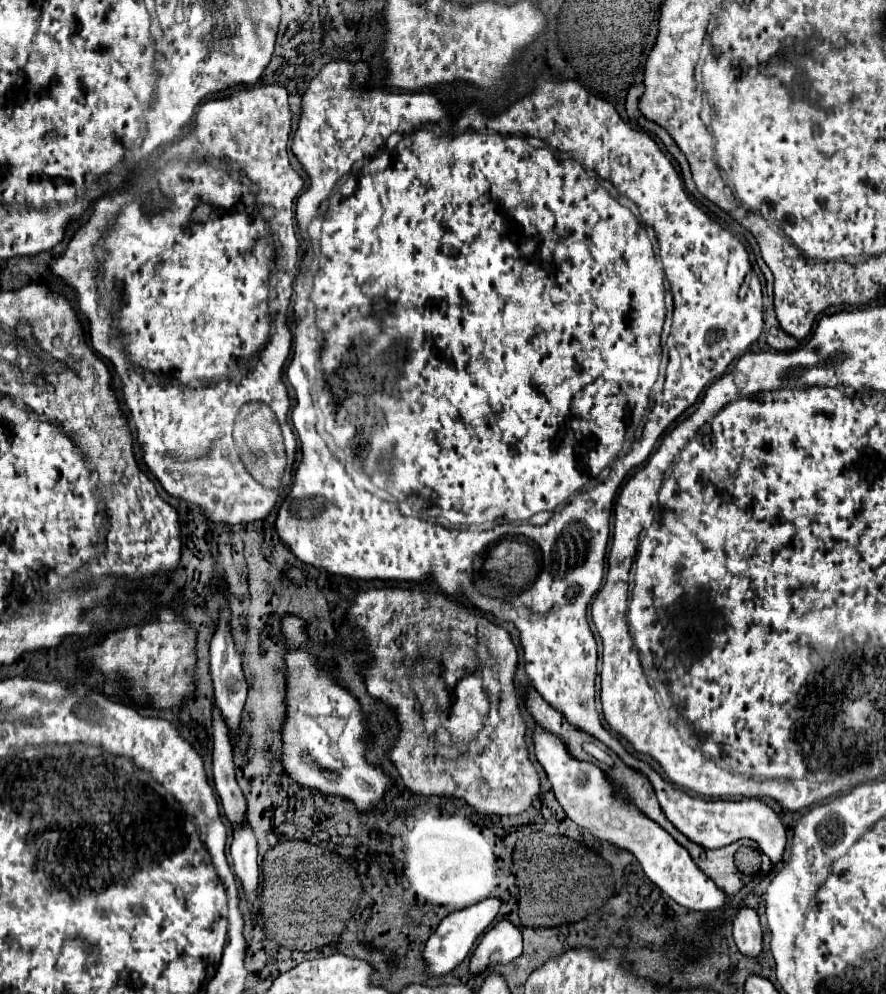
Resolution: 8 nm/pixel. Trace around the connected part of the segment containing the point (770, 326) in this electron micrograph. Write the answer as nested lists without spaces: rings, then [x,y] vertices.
[[[768,307],[768,315],[766,315],[766,331],[768,331],[768,345],[776,351],[790,351],[790,349],[796,349],[800,343],[790,337],[788,333],[784,333],[774,317],[774,311],[772,307]]]

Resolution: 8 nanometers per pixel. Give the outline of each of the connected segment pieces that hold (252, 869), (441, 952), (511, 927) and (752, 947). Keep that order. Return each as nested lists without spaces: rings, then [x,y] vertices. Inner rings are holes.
[[[248,819],[234,829],[234,841],[230,847],[232,857],[232,869],[234,875],[240,879],[242,889],[246,897],[254,903],[254,891],[258,885],[258,839],[254,827],[248,823]]]
[[[492,897],[492,899],[484,899],[476,905],[470,905],[466,909],[460,909],[456,913],[450,913],[426,943],[426,949],[424,949],[422,957],[428,963],[428,973],[436,975],[436,977],[450,973],[470,953],[474,941],[484,933],[484,929],[494,921],[494,917],[498,915],[500,905],[502,905],[502,901],[498,897]]]
[[[504,919],[482,937],[480,945],[472,953],[470,971],[480,973],[492,963],[506,965],[520,953],[522,953],[522,933],[514,923]]]
[[[746,905],[734,915],[734,941],[744,955],[756,957],[762,951],[762,929],[758,913]]]

